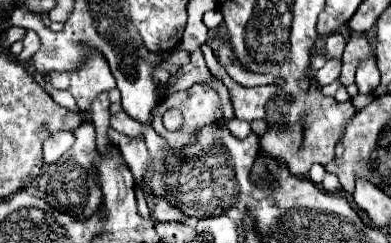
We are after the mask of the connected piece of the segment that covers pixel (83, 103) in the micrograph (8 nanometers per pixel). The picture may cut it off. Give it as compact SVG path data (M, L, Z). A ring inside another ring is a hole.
M89 50L89 52L91 54L87 56L87 62L79 70L51 72L51 84L55 88L69 90L81 112L89 110L89 106L91 106L93 98L97 98L97 94L101 94L103 90L115 88L115 78L109 70L109 64L105 62L105 58L95 50Z

